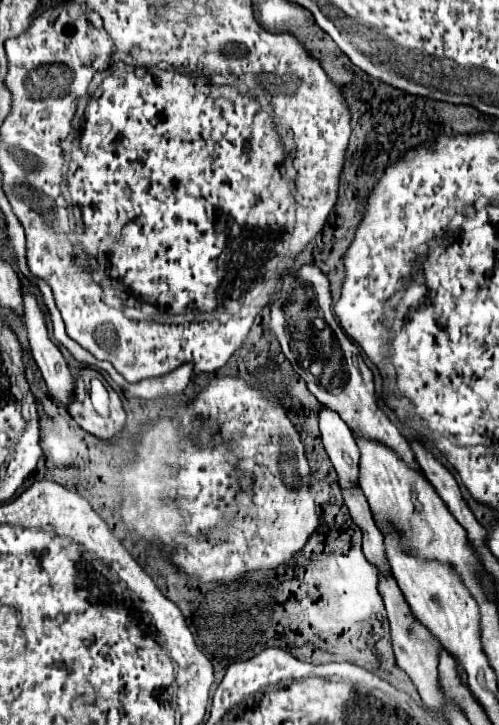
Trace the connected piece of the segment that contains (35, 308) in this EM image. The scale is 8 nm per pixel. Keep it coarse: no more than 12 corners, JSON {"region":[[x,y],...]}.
{"region":[[23,291],[33,359],[51,397],[69,407],[75,379],[49,339],[37,297]]}

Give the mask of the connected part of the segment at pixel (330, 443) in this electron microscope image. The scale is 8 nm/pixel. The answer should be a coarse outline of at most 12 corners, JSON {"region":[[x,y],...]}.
{"region":[[321,409],[319,429],[341,487],[359,485],[359,447],[345,421]]}

